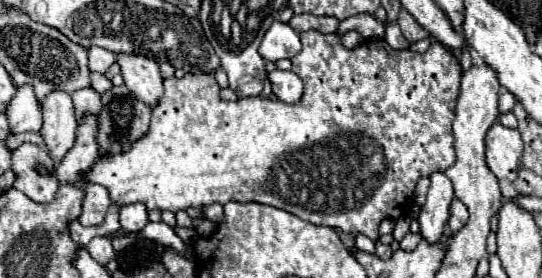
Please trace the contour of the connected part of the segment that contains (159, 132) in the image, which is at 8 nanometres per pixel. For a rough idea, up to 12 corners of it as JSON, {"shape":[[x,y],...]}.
{"shape":[[300,34],[298,104],[166,78],[74,186],[378,240],[454,164],[458,58]]}

